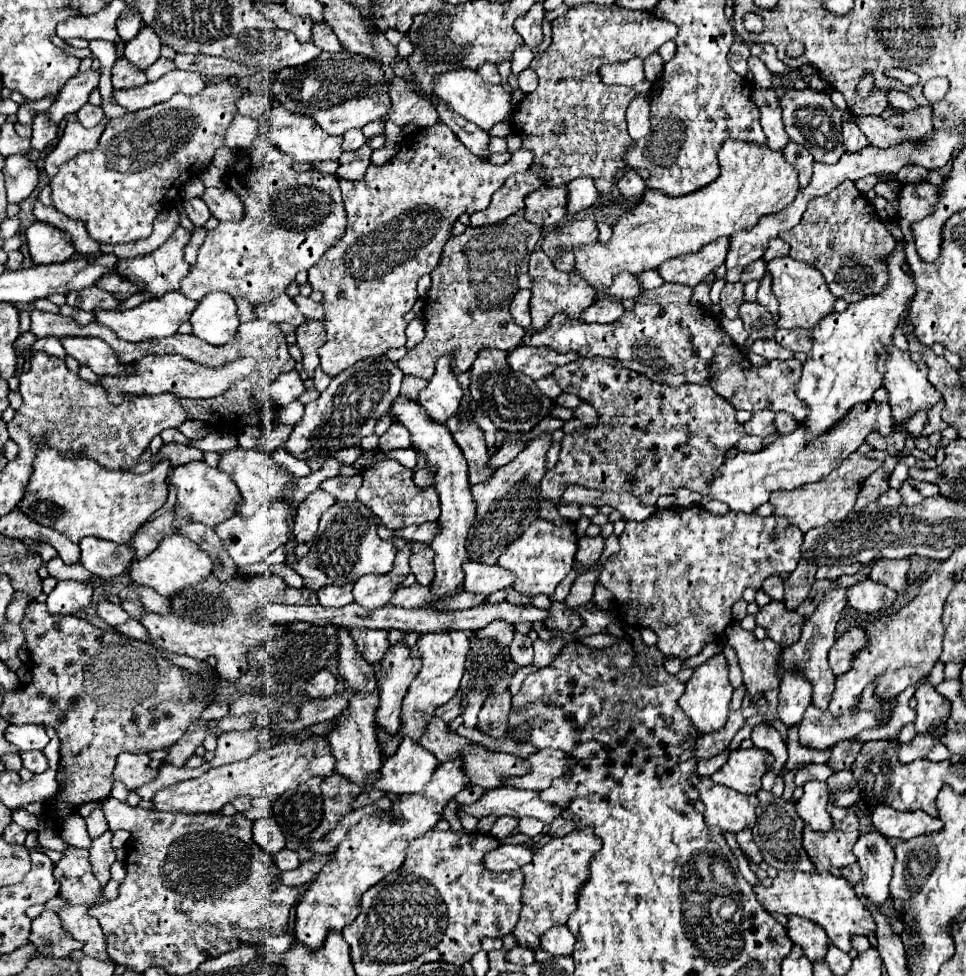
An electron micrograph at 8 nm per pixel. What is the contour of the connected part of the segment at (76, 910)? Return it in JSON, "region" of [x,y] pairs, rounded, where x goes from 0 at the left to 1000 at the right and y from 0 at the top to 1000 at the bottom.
{"region":[[[64,924],[64,928],[60,930],[60,939],[64,943],[66,953],[77,963],[87,965],[87,971],[85,971],[87,977],[91,977],[91,980],[108,980],[108,984],[112,984],[112,977],[110,977],[110,971],[108,971],[106,951],[104,951],[99,941],[91,939],[91,932],[93,932],[93,926]]]}

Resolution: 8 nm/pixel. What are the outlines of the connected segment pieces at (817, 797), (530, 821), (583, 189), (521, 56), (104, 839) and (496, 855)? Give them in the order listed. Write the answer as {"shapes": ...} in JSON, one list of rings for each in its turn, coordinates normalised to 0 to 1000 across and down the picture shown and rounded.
{"shapes":[[[[839,799],[832,803],[832,814],[824,822],[826,836],[841,848],[849,852],[861,850],[861,836],[857,832],[857,807],[855,801]]],[[[540,838],[540,840],[536,840],[536,850],[540,855],[547,855],[549,859],[557,857],[561,852],[561,848],[563,848],[563,844],[559,840],[555,840],[555,838]]],[[[596,182],[588,189],[588,219],[602,217],[619,205],[619,195],[613,182]]],[[[538,45],[538,47],[530,53],[530,61],[528,61],[528,66],[530,66],[530,76],[536,78],[542,70],[547,70],[551,57],[553,57],[551,51],[545,49],[545,45]]],[[[108,852],[106,857],[97,859],[95,861],[95,867],[93,867],[93,885],[95,885],[95,891],[97,891],[97,898],[101,900],[104,904],[104,910],[108,912],[108,908],[112,906],[114,902],[114,887],[118,885],[118,871],[114,867],[114,852]]],[[[518,865],[518,869],[503,873],[501,889],[507,893],[526,893],[540,889],[542,885],[547,885],[547,881],[551,881],[551,873],[547,871],[547,867]]]]}

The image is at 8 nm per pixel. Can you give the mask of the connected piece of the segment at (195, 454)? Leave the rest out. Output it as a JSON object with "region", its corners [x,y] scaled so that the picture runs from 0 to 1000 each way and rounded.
{"region":[[[170,455],[159,471],[166,473],[168,469],[176,471],[176,475],[188,477],[188,475],[195,475],[195,473],[211,471],[211,463],[201,459],[201,457],[190,457],[190,455]]]}

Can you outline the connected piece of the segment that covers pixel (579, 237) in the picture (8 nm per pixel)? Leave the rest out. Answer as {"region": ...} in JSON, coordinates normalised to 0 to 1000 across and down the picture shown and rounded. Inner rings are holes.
{"region":[[[592,225],[576,232],[561,244],[563,260],[573,268],[580,279],[592,279],[594,252],[617,248],[619,234],[613,225]]]}

